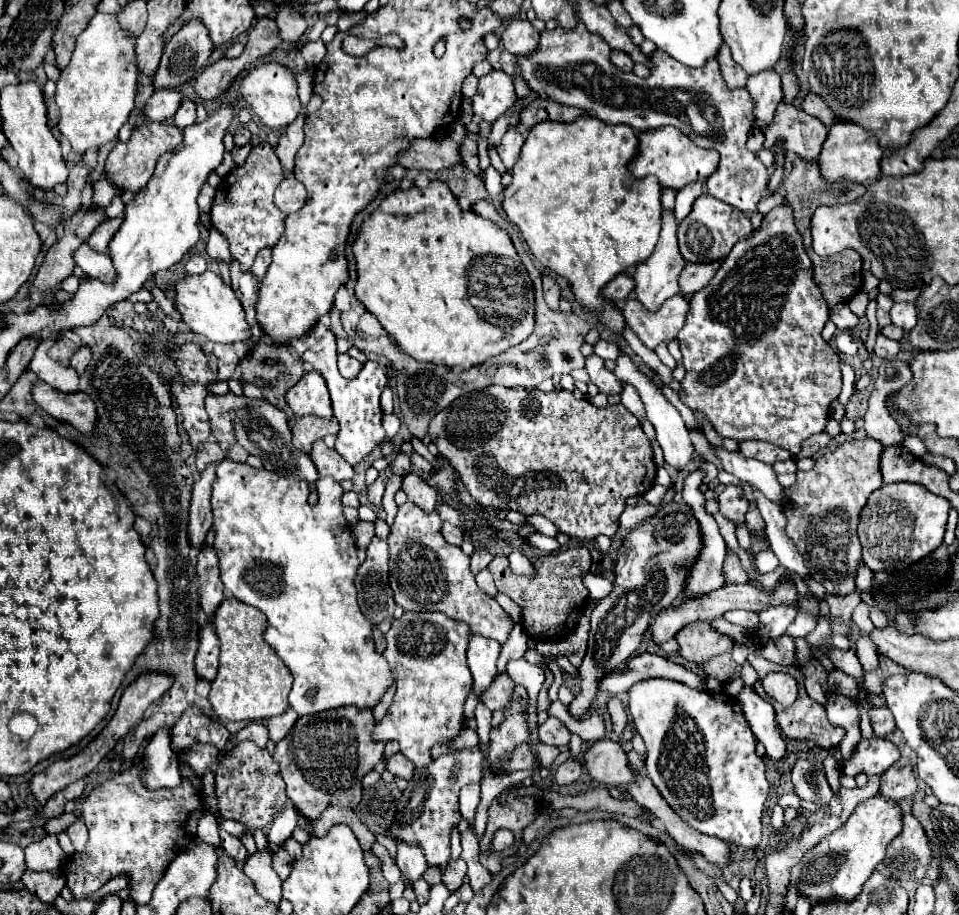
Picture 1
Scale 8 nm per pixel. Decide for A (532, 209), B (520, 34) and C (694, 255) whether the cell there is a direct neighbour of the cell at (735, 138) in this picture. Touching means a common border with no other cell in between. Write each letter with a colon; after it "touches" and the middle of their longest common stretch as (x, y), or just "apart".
A: touches (610, 123)
B: touches (535, 52)
C: touches (726, 202)

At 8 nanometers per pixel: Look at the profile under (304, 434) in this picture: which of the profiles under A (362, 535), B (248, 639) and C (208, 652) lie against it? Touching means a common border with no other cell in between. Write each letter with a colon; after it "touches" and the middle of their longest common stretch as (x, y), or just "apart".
A: apart
B: apart
C: apart

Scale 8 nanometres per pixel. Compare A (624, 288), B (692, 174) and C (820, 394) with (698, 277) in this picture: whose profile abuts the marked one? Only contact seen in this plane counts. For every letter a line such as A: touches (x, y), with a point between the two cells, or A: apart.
A: apart
B: apart
C: touches (706, 284)

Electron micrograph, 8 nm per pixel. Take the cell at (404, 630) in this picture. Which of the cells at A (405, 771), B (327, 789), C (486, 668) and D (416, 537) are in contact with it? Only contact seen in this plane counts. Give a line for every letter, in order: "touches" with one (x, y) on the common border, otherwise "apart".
A: touches (408, 759)
B: touches (373, 738)
C: touches (467, 661)
D: touches (444, 614)

